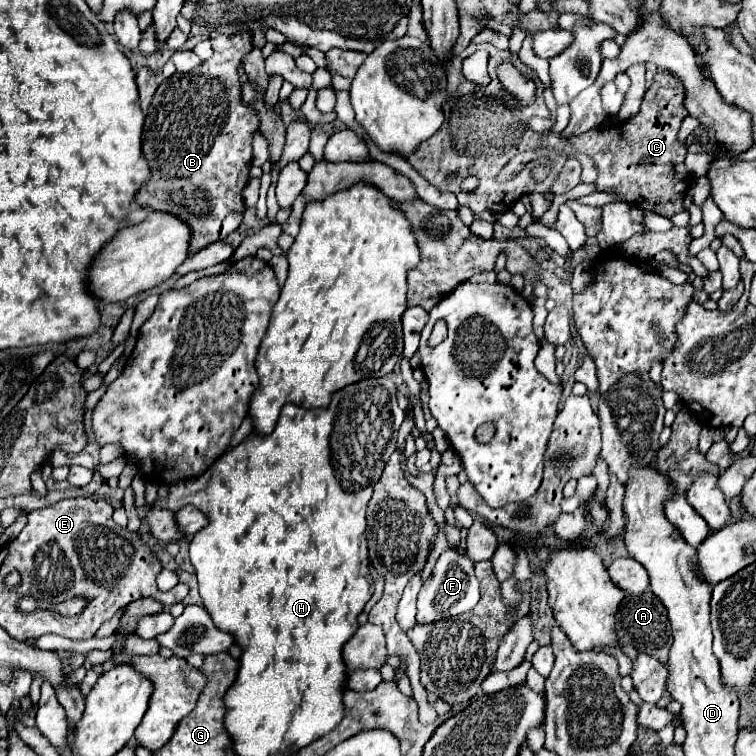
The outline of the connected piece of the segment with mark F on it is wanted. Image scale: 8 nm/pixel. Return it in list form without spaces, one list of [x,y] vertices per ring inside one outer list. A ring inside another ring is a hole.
[[[448,549],[438,557],[430,579],[424,581],[424,585],[418,593],[416,623],[428,625],[428,623],[434,623],[440,619],[448,619],[448,617],[466,613],[466,611],[474,609],[478,599],[480,599],[480,593],[478,593],[478,579],[474,575],[474,561],[466,555],[460,555],[456,549]]]

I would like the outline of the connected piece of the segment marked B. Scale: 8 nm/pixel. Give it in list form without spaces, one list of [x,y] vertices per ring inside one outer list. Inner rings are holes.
[[[213,31],[209,41],[213,48],[212,59],[192,73],[174,73],[172,77],[164,79],[152,97],[142,133],[142,157],[148,161],[152,177],[136,193],[136,205],[148,205],[150,211],[162,211],[180,217],[192,229],[190,255],[194,255],[204,245],[226,239],[240,227],[246,209],[242,189],[250,179],[252,135],[258,129],[258,115],[240,101],[238,77],[238,65],[254,49],[252,35],[220,35]]]

